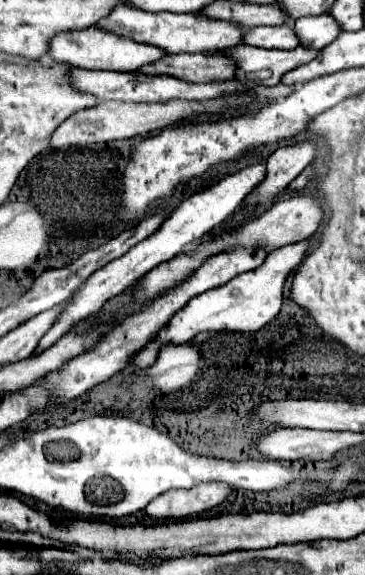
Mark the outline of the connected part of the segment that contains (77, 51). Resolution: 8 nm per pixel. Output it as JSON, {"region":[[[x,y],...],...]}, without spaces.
{"region":[[[91,27],[77,33],[59,33],[51,41],[51,59],[69,63],[73,67],[81,69],[105,69],[105,71],[137,71],[141,65],[151,65],[153,61],[159,61],[159,57],[167,57],[163,49],[157,49],[155,45],[135,43],[133,39],[121,37],[113,31]]]}

